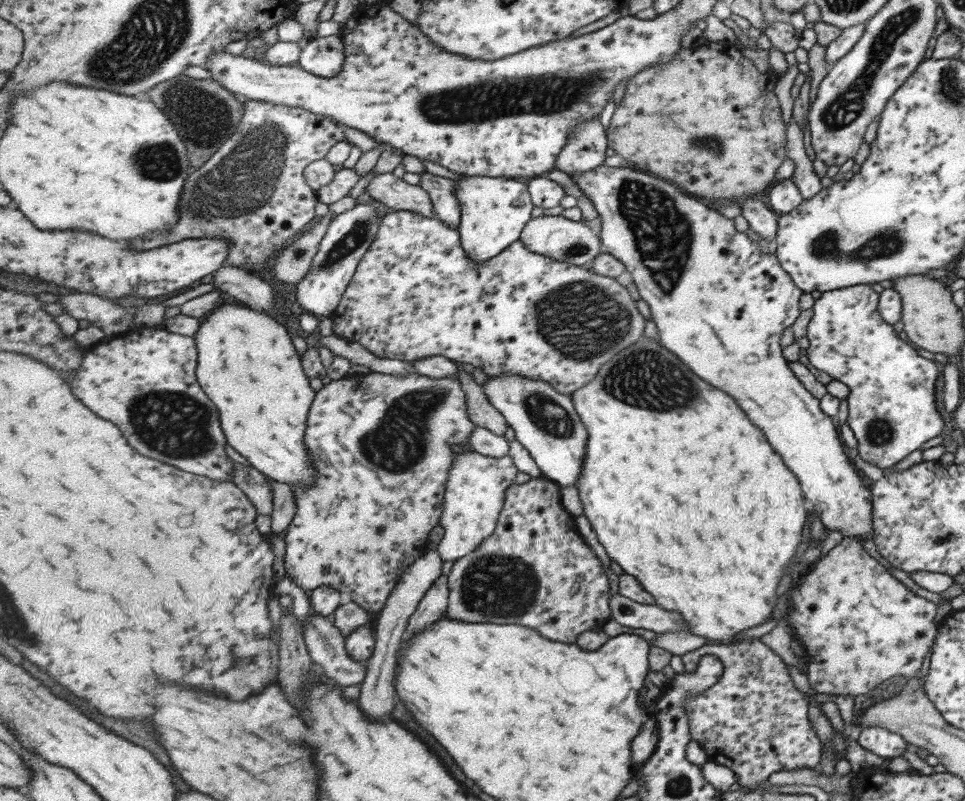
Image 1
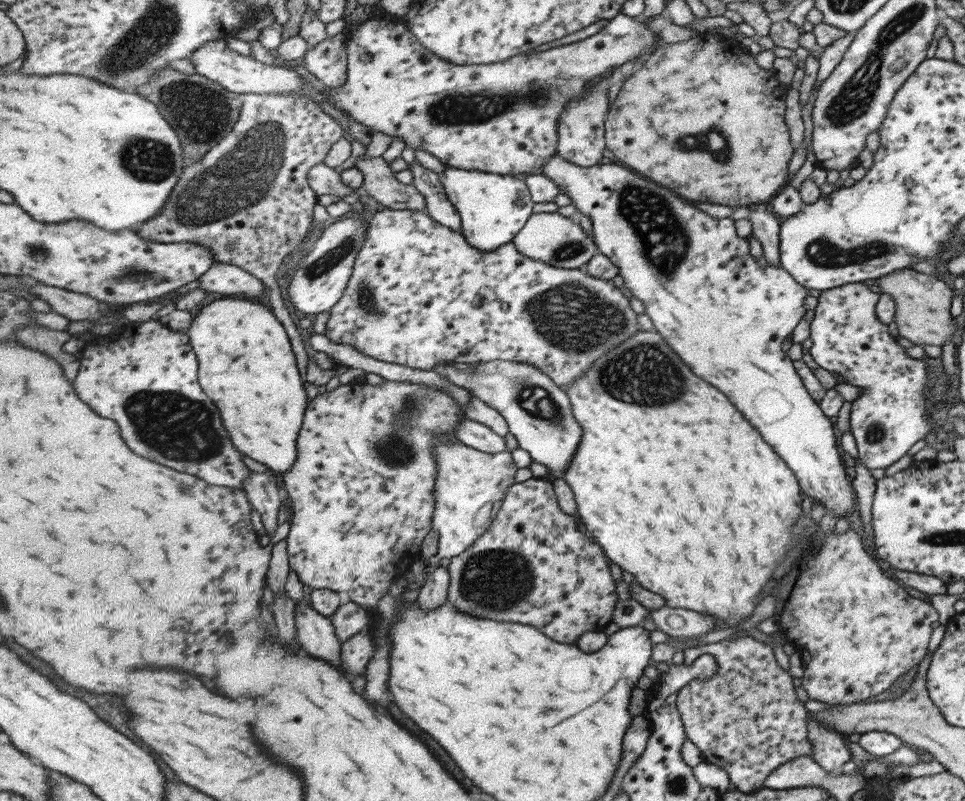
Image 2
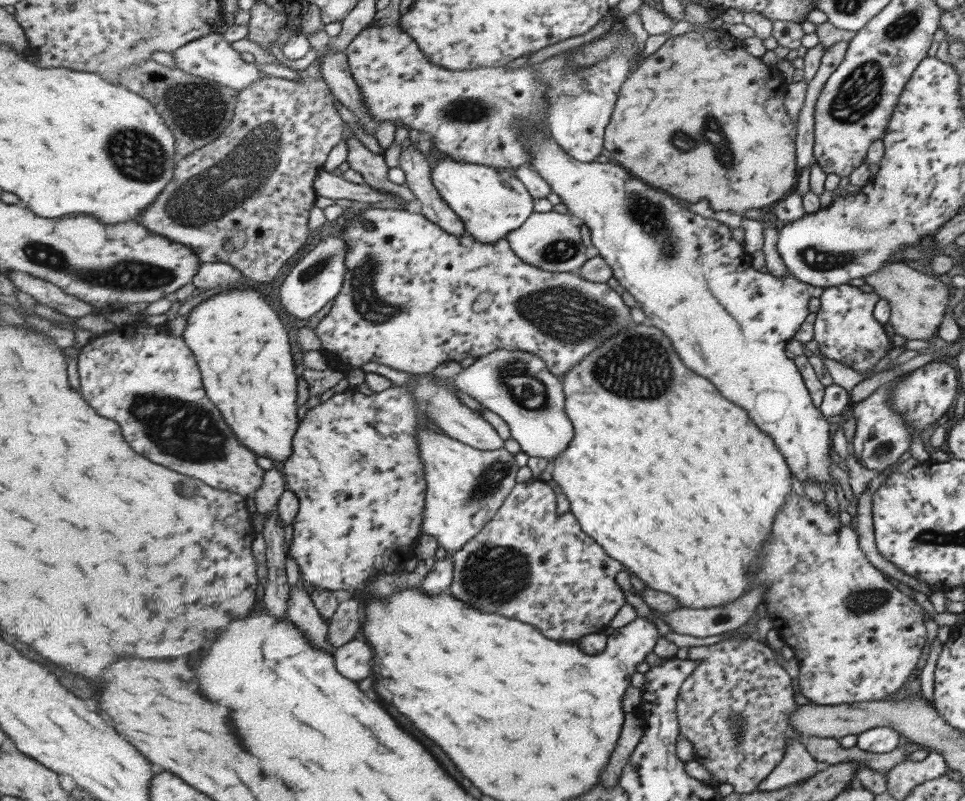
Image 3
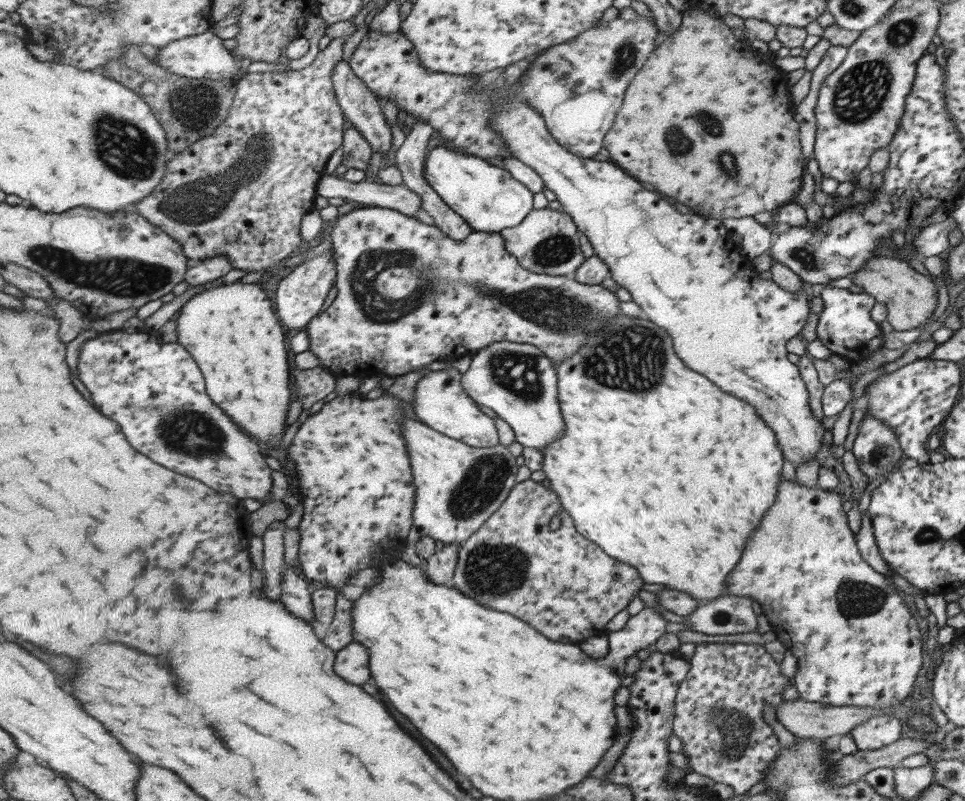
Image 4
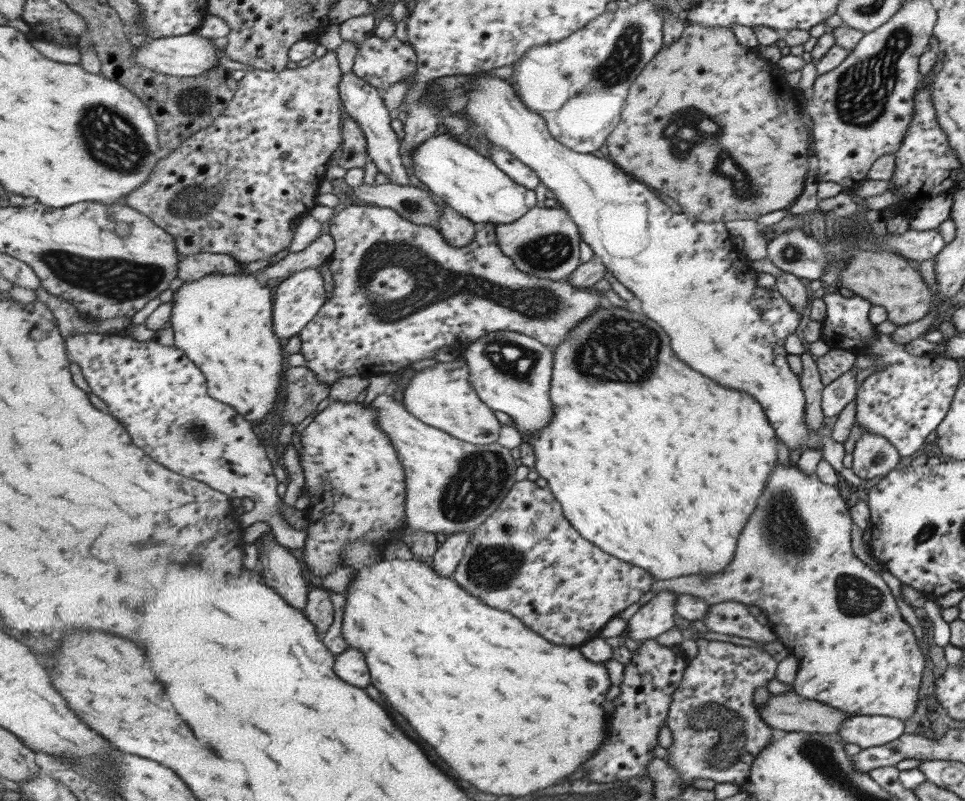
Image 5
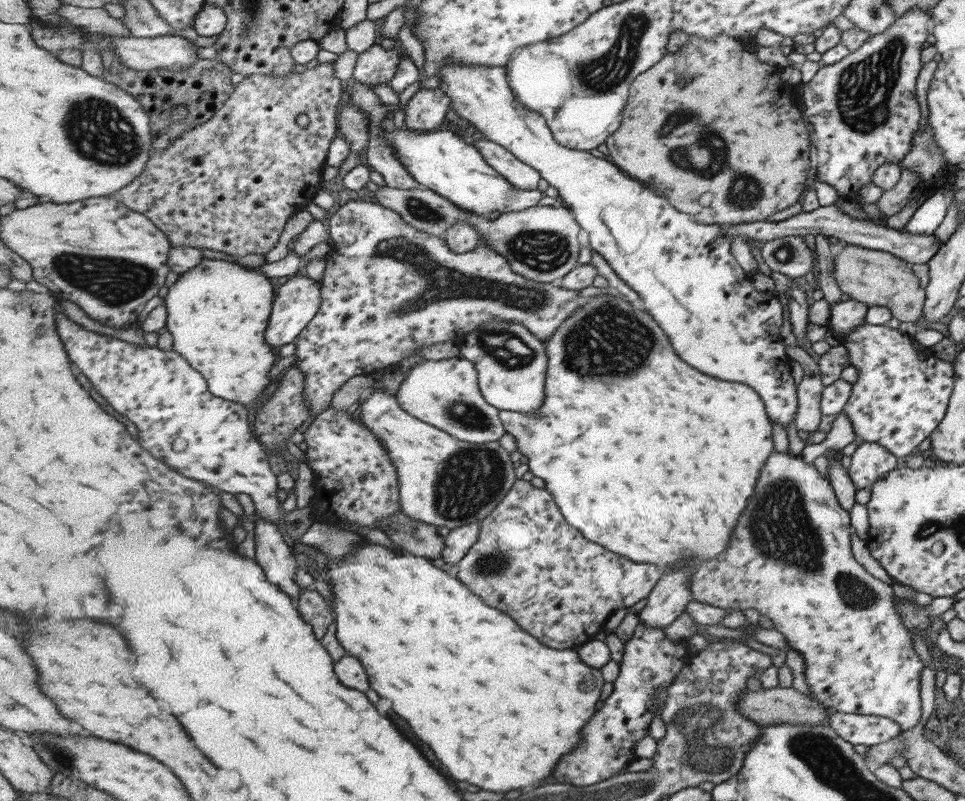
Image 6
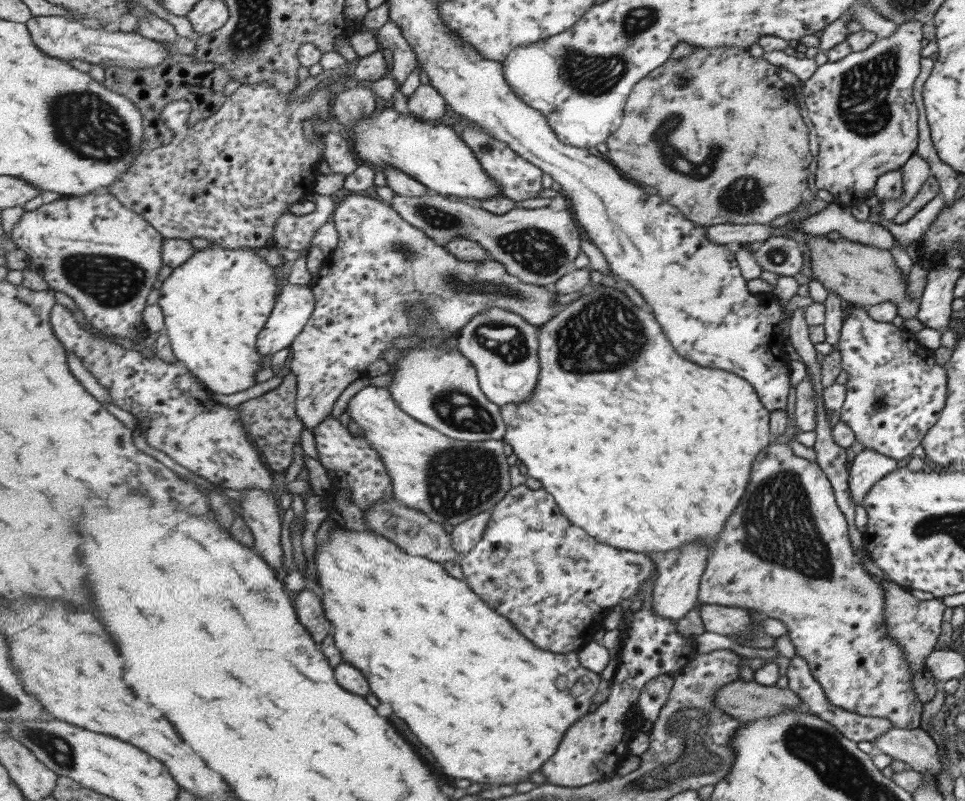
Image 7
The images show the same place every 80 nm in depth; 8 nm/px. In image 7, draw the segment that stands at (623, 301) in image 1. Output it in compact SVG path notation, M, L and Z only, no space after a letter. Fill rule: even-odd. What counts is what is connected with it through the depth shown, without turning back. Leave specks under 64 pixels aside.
M359 193L351 194L344 197L338 207L335 209L332 216L333 222L337 225L340 232L340 241L337 249L327 256L323 266L321 266L319 272L316 275L316 279L312 281L312 289L316 293L316 310L313 311L312 318L308 320L307 326L304 331L296 338L296 342L292 344L292 359L290 362L290 370L296 375L298 396L296 400L296 411L299 413L299 417L304 421L304 426L311 432L324 423L330 416L333 415L336 402L339 397L345 393L345 390L351 386L356 380L363 379L367 375L369 366L375 362L375 360L381 360L383 358L383 352L393 348L393 340L399 338L399 336L413 336L414 340L430 339L431 337L438 337L439 335L451 335L455 337L460 336L460 332L465 325L468 325L476 318L480 312L487 311L489 307L501 307L517 314L520 314L528 320L531 324L543 327L545 323L551 322L556 317L556 314L562 309L555 308L555 295L559 292L551 293L542 286L536 284L525 284L519 276L513 275L508 271L506 266L497 261L496 258L487 258L487 261L483 263L477 263L477 261L461 261L460 258L455 257L449 250L445 250L443 245L439 244L435 239L429 238L426 232L423 232L420 228L413 226L409 221L406 221L404 217L397 212L392 205L386 205L384 201L375 200ZM419 301L425 301L426 305L430 308L430 316L424 318L424 320L418 320L414 318L409 311L409 304L411 307Z

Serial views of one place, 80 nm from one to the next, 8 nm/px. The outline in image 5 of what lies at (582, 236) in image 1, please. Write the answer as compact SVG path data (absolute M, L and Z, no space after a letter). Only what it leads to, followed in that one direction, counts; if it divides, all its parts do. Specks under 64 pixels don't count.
M560 205L554 207L533 207L525 216L512 223L496 225L497 240L504 253L513 258L516 267L523 272L551 280L567 279L579 266L579 244L582 234L578 224Z

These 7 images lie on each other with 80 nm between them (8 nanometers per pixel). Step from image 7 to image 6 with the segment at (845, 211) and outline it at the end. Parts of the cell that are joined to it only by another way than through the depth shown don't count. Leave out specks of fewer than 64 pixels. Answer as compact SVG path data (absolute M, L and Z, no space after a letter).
M836 205L820 206L811 212L801 212L791 217L778 221L753 221L734 225L723 225L722 235L729 238L740 236L746 240L773 240L784 236L800 236L805 234L822 234L827 238L843 240L847 245L867 248L870 250L881 250L892 256L903 260L910 266L914 264L926 264L941 246L941 242L934 234L909 234L901 230L890 229L883 225L877 225L868 220L857 220L842 213L841 208Z

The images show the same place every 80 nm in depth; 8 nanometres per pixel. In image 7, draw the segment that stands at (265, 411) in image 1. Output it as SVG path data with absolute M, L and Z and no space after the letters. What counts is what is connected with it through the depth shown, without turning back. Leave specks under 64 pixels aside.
M209 240L208 248L205 248L205 250L197 250L195 256L193 256L188 263L183 263L181 266L175 267L171 276L169 276L167 280L164 280L163 284L160 286L158 303L161 305L165 315L165 332L169 336L174 356L178 360L181 360L191 372L195 373L195 375L208 387L209 392L214 392L215 394L220 395L229 395L255 386L255 374L267 365L267 358L260 354L258 342L260 332L264 330L265 325L268 323L269 317L272 315L280 295L279 282L277 282L277 276L275 276L275 269L265 262L263 256L259 256L259 248L247 248L247 250L245 250L245 248L239 248L239 250L229 250L229 248L223 247L223 245L213 243Z

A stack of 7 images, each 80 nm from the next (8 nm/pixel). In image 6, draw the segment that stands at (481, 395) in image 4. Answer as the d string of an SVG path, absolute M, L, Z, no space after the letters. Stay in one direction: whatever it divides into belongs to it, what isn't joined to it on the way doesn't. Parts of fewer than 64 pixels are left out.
M491 321L470 332L460 346L460 354L476 364L480 390L489 404L501 411L536 415L543 406L547 380L546 343L524 324L515 321Z

